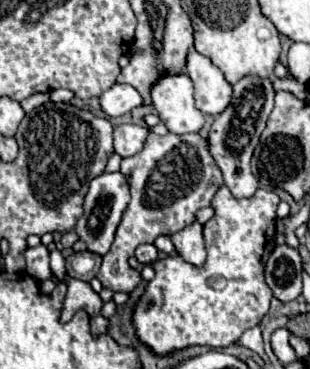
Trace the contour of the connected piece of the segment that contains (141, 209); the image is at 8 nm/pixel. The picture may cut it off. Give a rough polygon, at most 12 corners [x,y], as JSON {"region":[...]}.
{"region":[[200,134],[124,158],[132,200],[98,280],[130,294],[136,244],[172,236],[220,190]]}

